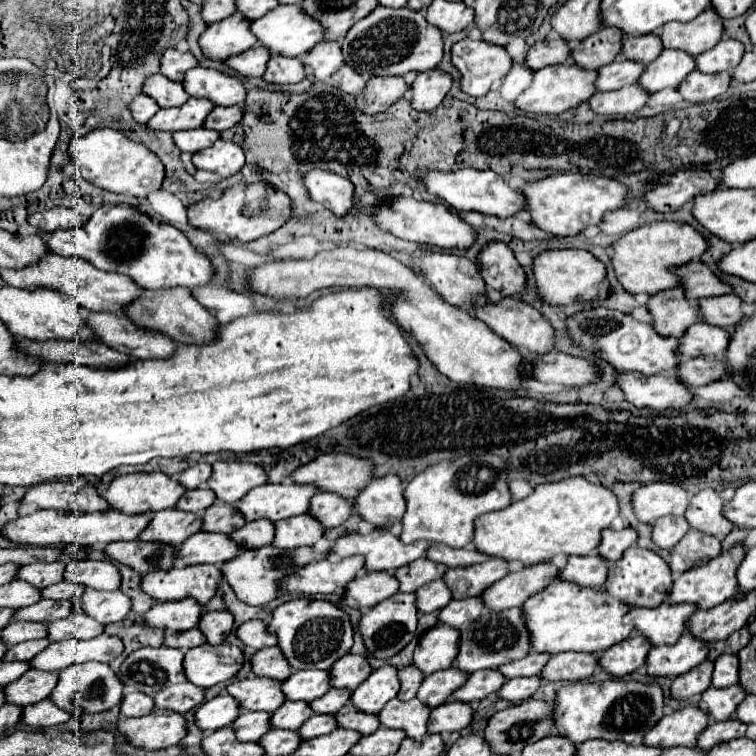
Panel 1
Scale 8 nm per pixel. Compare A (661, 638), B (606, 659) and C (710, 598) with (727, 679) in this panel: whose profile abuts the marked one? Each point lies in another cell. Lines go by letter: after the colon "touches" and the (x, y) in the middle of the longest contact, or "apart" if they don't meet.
A: apart
B: apart
C: apart

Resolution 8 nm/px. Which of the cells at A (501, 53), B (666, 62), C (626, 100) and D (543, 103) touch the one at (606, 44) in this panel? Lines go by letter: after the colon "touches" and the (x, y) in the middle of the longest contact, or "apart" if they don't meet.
A: apart
B: apart
C: apart
D: touches (582, 66)

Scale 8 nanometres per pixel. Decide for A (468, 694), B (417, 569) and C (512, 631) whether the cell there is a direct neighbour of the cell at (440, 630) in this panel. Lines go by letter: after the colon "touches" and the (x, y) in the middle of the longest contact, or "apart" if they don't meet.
A: apart
B: apart
C: touches (456, 647)

